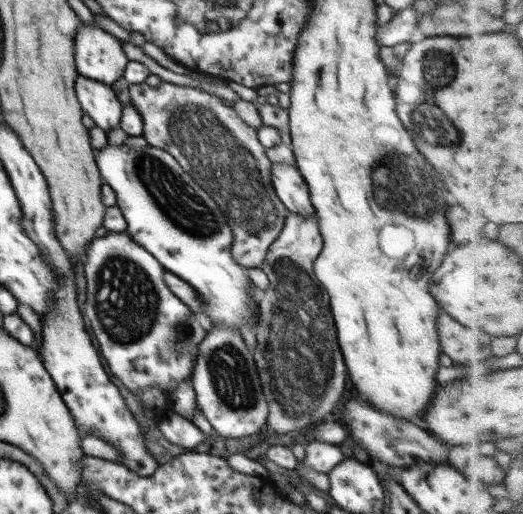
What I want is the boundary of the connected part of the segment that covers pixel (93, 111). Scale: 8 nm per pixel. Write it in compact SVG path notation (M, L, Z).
M77 74L75 90L84 114L88 114L101 130L120 128L121 103L111 86Z

